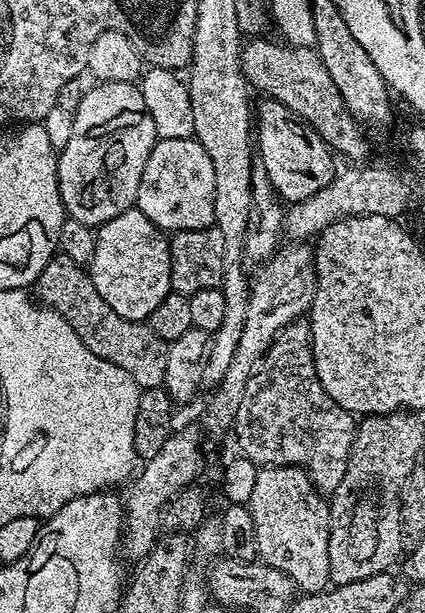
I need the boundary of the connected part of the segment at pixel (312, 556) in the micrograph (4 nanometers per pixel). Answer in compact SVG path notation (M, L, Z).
M264 466L258 471L249 503L253 528L257 528L259 558L283 572L296 591L312 594L328 589L331 507L300 466Z

